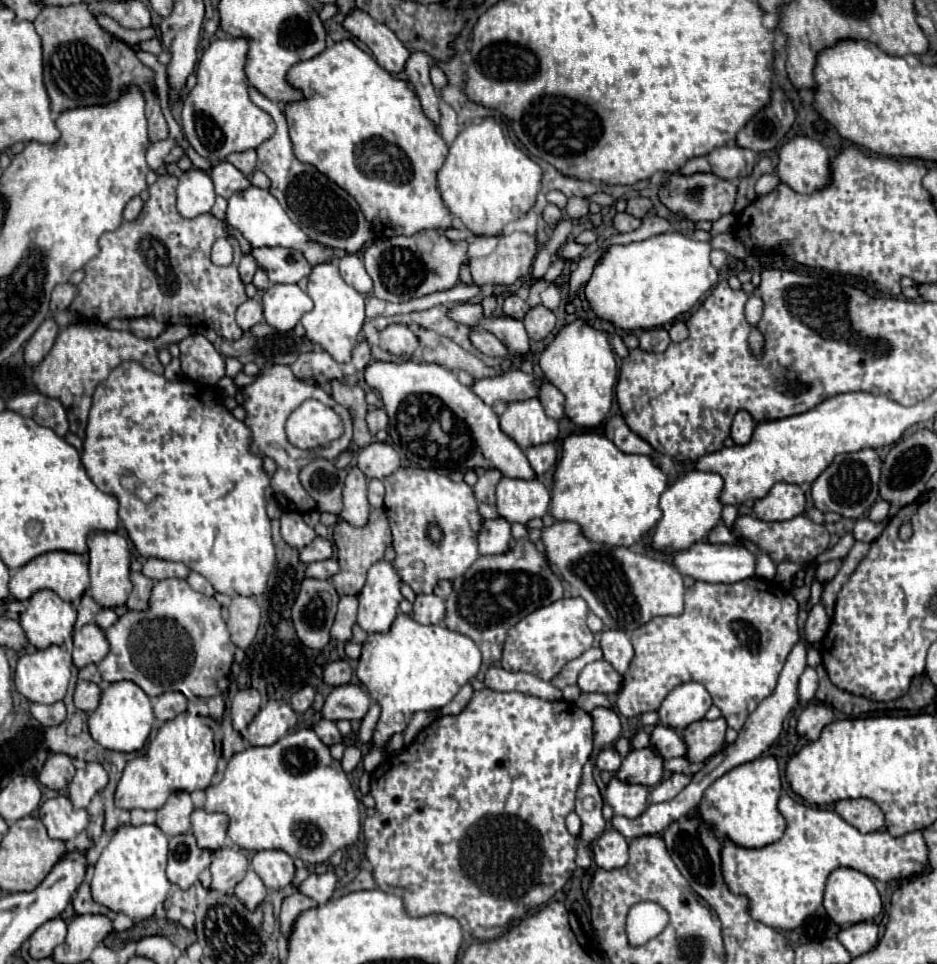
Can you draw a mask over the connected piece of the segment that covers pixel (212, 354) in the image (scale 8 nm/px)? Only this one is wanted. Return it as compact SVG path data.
M190 335L178 343L182 373L200 385L216 385L226 371L224 359L204 335Z

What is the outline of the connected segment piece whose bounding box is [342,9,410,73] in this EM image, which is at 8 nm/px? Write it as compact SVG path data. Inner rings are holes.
M352 9L342 27L350 31L354 37L358 37L362 43L368 45L368 49L374 53L376 61L390 73L400 73L404 69L404 63L410 55L410 51L400 43L400 39L384 25L372 19L368 13L360 9Z

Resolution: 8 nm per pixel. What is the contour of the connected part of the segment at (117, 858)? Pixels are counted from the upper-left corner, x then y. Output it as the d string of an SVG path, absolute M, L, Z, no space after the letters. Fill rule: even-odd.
M122 825L104 847L92 877L92 897L96 903L122 911L130 917L150 917L166 901L172 883L166 877L168 837L156 825Z

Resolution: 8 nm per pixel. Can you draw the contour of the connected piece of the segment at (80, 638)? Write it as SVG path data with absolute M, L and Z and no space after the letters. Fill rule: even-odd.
M88 623L74 631L74 649L72 649L72 659L78 669L90 665L90 663L100 663L104 655L108 655L108 639L104 631L96 623Z

